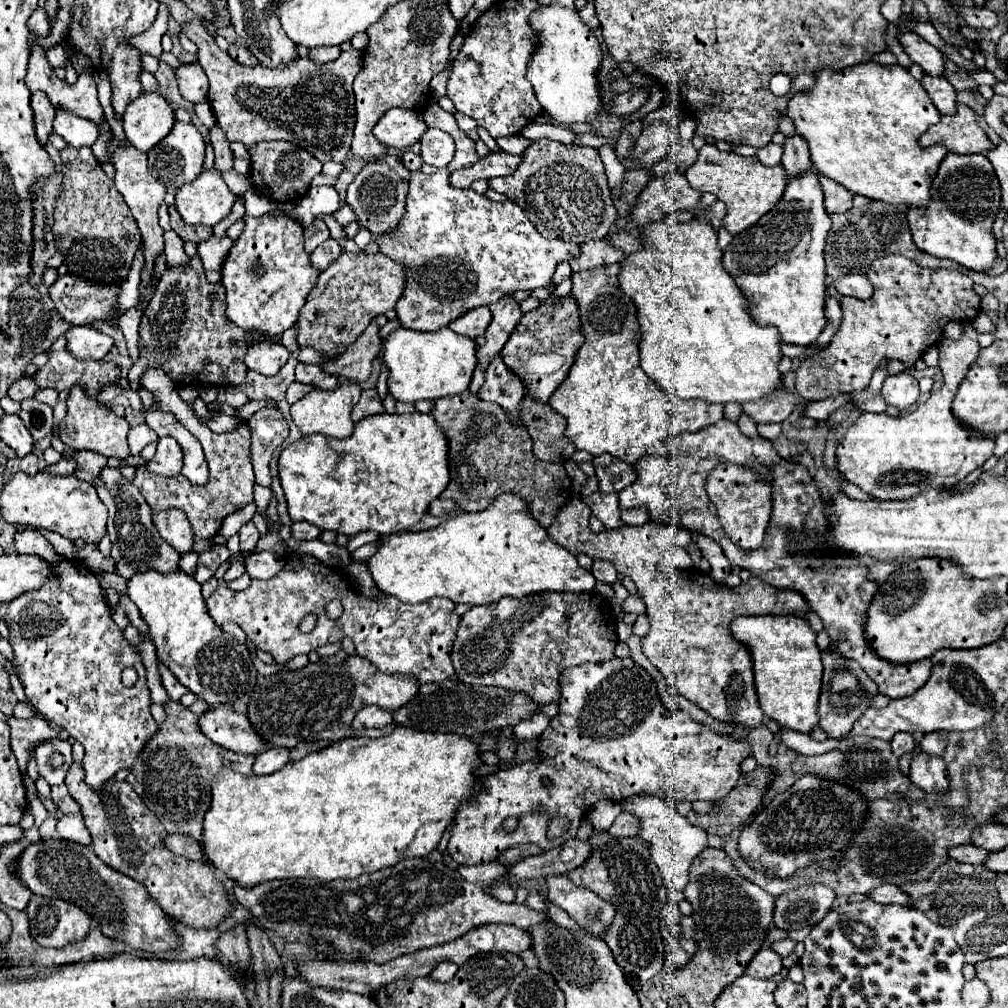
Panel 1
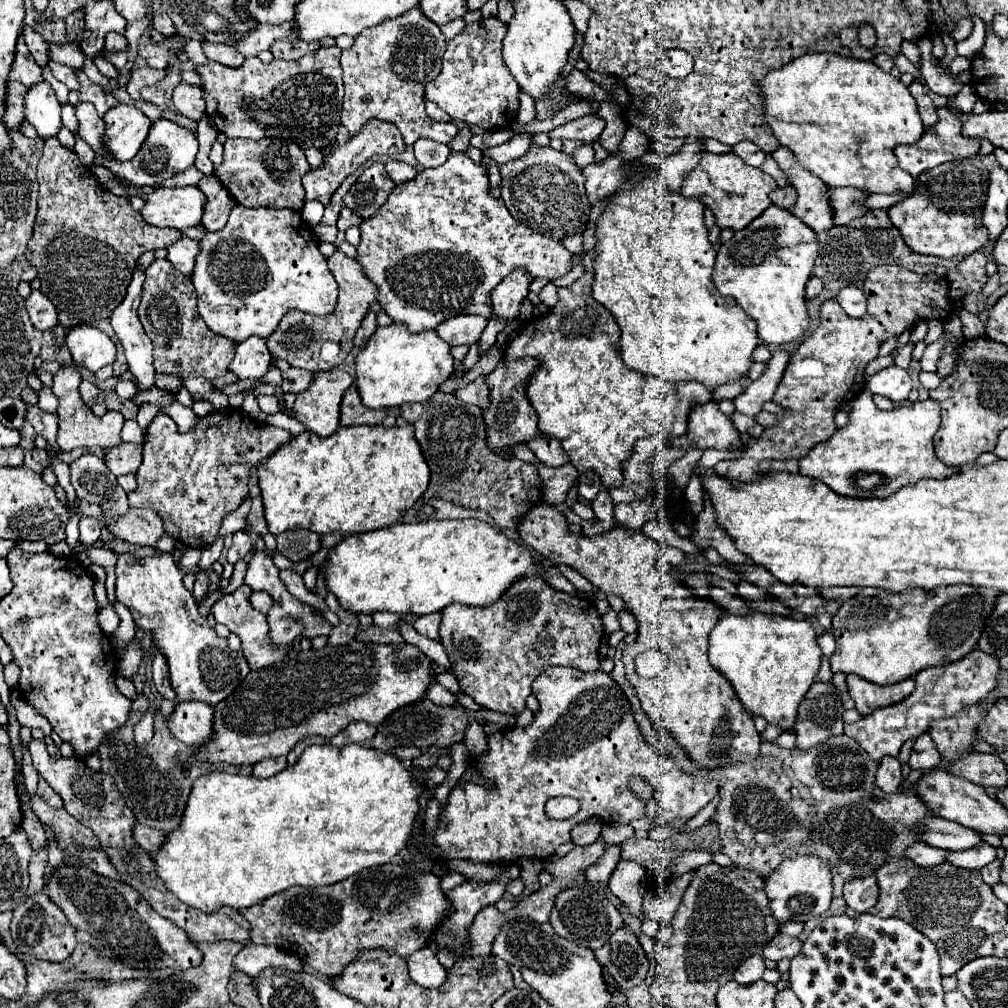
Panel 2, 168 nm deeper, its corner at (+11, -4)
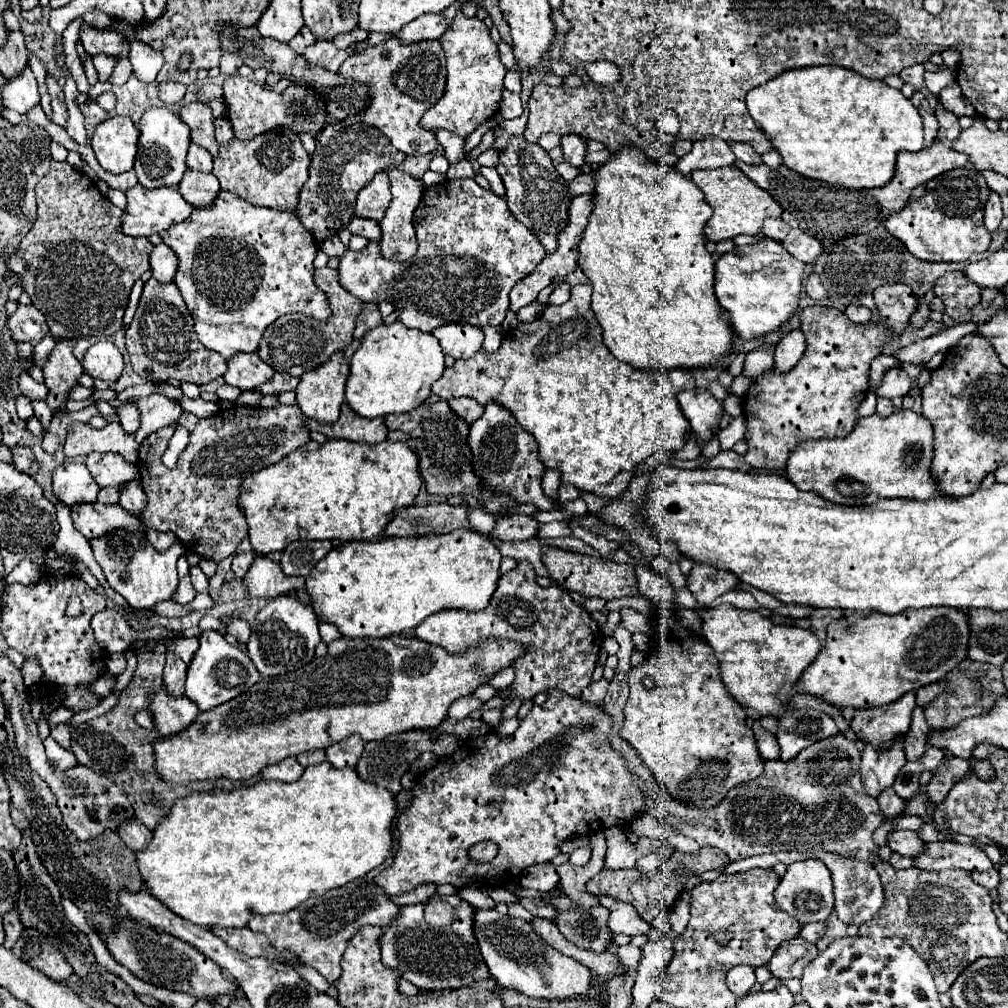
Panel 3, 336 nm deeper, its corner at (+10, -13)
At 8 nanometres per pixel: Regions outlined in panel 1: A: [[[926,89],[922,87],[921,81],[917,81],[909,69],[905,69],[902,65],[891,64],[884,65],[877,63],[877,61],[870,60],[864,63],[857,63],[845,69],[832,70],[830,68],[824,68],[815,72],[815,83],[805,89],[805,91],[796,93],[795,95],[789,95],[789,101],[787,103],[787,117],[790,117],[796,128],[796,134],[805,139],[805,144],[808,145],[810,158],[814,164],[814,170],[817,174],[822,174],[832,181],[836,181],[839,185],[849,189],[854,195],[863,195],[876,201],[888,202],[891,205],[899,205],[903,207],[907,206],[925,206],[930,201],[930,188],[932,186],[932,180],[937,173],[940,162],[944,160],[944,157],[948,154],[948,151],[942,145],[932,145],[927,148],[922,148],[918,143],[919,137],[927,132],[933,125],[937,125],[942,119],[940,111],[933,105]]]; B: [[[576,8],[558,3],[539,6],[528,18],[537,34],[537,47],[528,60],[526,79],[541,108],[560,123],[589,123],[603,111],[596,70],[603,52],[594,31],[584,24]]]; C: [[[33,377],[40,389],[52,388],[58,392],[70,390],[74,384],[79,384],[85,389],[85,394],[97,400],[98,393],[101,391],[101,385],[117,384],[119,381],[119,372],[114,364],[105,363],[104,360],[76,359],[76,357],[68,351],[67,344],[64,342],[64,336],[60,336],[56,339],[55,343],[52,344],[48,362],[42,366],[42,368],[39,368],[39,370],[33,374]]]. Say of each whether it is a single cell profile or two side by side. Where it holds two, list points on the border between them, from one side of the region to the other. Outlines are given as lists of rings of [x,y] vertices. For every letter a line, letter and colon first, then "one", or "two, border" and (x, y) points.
A: one
B: one
C: one

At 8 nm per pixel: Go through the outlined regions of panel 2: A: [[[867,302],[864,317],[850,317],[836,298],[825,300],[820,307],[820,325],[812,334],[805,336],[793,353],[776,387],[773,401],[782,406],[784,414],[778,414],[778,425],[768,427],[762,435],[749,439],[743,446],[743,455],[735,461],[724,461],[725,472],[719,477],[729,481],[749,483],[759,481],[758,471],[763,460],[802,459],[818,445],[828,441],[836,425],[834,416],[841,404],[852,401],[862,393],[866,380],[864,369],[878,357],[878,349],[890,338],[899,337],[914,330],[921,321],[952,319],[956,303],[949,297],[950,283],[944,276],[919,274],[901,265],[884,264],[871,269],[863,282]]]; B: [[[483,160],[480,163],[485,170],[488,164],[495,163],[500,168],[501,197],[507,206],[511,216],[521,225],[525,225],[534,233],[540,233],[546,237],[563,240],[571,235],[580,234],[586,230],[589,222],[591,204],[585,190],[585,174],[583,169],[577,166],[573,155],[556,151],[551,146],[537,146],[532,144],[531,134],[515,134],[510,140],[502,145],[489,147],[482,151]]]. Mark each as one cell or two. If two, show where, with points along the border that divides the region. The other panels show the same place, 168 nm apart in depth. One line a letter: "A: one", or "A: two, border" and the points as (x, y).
A: one
B: two, border (532, 144), (520, 157), (505, 161), (499, 167)

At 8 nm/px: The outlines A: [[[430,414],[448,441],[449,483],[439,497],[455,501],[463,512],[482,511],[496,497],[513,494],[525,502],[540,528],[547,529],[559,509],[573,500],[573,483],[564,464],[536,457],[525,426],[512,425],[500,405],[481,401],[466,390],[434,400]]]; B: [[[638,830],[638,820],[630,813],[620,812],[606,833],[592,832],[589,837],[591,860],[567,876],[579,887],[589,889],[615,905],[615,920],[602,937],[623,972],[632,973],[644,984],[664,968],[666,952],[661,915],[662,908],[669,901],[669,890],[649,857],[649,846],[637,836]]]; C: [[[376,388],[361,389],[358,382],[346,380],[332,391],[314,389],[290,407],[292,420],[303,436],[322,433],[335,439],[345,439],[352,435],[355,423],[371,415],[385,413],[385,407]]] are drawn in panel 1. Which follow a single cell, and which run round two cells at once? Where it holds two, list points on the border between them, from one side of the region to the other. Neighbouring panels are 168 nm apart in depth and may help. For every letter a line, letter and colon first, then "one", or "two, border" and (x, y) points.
A: one
B: two, border (605, 834), (611, 838), (637, 836)
C: two, border (363, 390), (351, 409), (350, 417), (354, 424)

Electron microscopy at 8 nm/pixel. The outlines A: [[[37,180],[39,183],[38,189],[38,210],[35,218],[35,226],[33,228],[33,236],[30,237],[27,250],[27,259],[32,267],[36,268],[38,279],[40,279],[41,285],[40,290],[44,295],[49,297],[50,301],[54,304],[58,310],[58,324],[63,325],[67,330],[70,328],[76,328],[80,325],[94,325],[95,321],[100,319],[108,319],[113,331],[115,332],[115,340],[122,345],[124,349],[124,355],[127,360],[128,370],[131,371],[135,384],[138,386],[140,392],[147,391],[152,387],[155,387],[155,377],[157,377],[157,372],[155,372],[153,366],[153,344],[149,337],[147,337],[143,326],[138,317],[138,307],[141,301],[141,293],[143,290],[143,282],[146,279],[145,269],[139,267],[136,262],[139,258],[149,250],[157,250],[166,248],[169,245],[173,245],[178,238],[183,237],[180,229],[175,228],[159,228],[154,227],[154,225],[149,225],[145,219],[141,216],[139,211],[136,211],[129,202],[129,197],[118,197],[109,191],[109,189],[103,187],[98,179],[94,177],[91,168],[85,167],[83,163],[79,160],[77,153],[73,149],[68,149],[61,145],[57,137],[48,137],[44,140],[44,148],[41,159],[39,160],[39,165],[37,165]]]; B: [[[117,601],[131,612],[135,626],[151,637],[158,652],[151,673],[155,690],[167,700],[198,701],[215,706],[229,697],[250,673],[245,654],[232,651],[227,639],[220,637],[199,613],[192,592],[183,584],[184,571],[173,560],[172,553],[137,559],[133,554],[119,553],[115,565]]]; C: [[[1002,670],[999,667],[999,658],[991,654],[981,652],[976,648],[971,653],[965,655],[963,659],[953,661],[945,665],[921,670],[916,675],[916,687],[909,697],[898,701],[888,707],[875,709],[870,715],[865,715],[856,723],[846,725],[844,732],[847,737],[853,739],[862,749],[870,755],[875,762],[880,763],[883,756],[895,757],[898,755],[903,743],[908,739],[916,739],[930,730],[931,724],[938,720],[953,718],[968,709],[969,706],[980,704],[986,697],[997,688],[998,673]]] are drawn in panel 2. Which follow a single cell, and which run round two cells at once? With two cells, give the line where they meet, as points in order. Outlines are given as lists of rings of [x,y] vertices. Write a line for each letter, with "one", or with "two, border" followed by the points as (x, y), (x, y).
A: two, border (136, 264), (123, 299), (108, 315), (108, 318)
B: two, border (158, 652), (164, 657), (166, 662), (170, 687), (176, 699)
C: one

